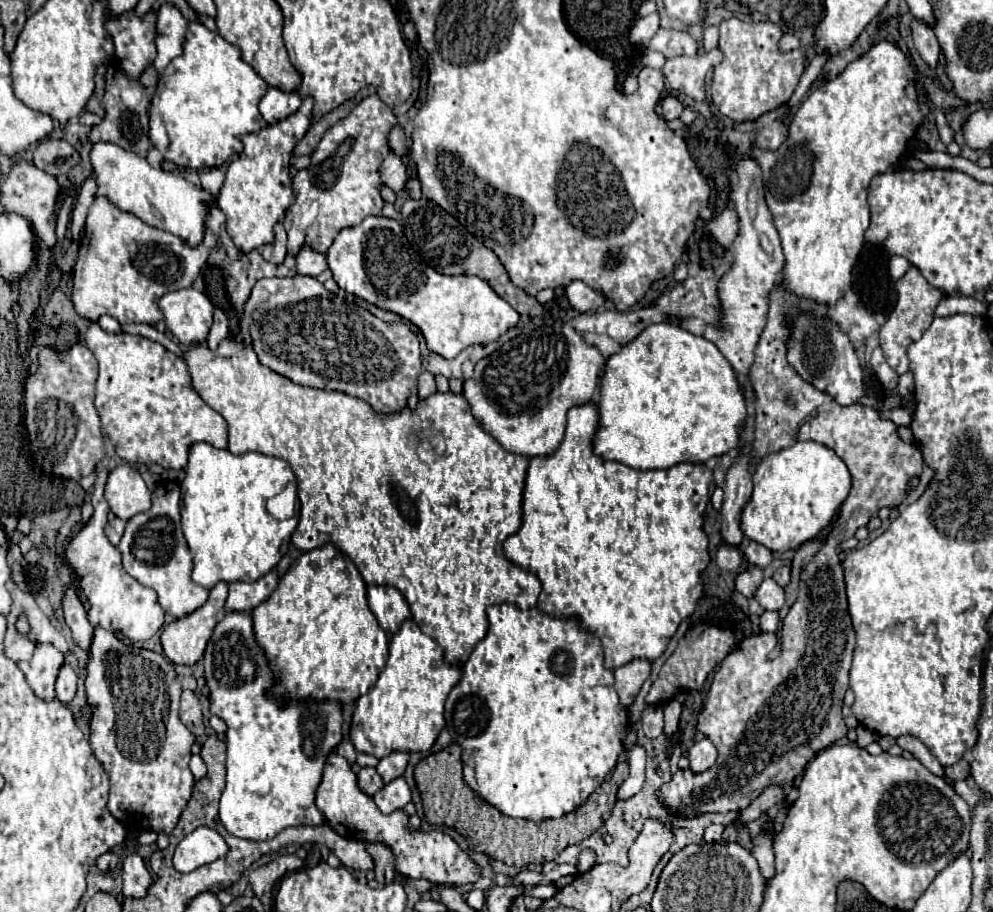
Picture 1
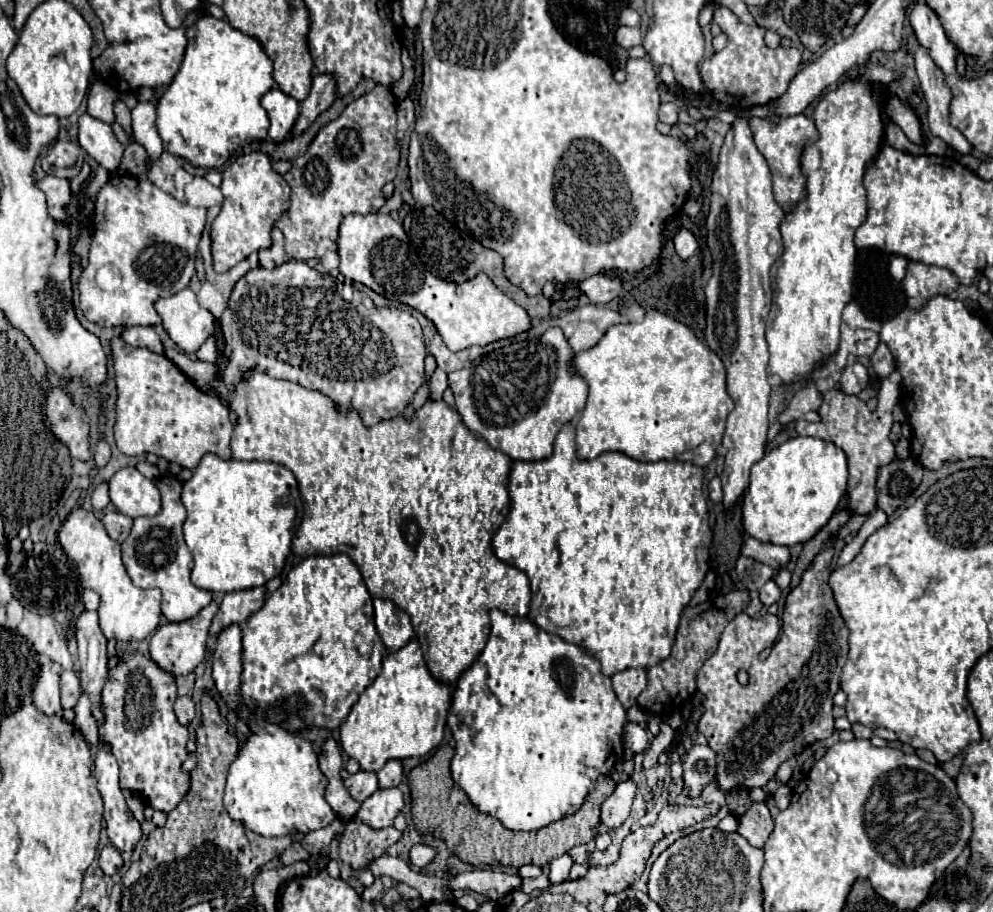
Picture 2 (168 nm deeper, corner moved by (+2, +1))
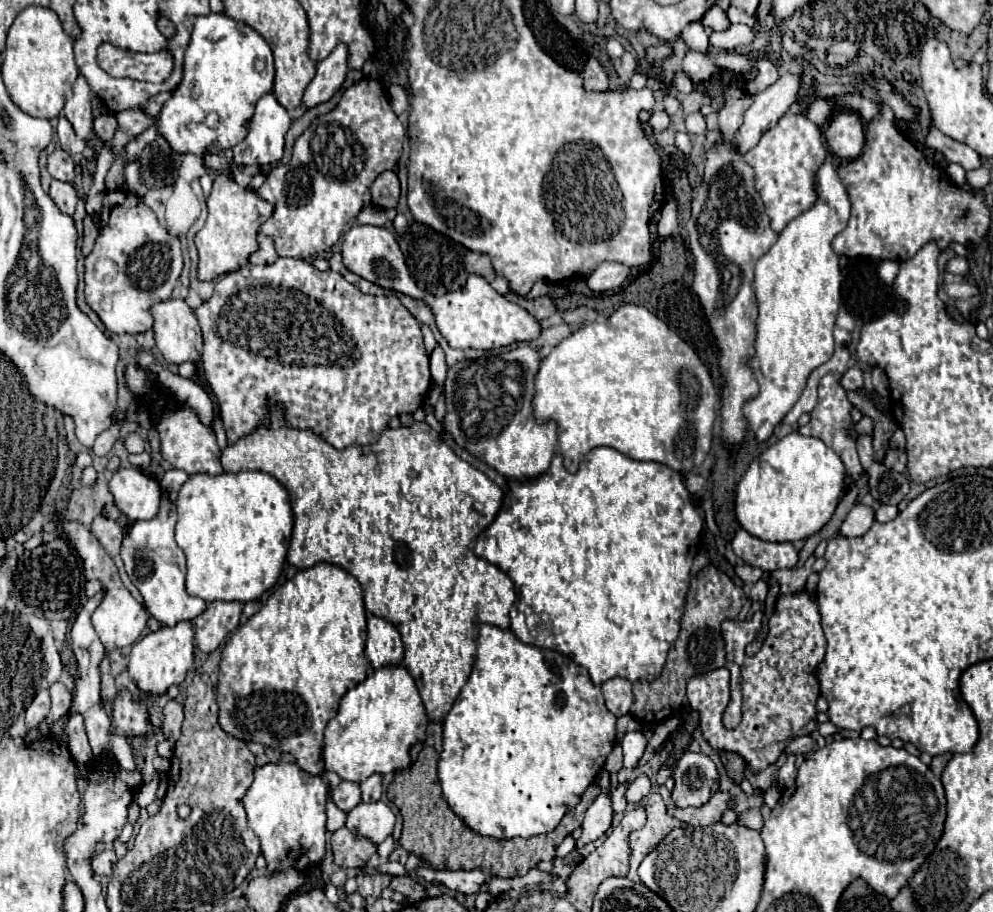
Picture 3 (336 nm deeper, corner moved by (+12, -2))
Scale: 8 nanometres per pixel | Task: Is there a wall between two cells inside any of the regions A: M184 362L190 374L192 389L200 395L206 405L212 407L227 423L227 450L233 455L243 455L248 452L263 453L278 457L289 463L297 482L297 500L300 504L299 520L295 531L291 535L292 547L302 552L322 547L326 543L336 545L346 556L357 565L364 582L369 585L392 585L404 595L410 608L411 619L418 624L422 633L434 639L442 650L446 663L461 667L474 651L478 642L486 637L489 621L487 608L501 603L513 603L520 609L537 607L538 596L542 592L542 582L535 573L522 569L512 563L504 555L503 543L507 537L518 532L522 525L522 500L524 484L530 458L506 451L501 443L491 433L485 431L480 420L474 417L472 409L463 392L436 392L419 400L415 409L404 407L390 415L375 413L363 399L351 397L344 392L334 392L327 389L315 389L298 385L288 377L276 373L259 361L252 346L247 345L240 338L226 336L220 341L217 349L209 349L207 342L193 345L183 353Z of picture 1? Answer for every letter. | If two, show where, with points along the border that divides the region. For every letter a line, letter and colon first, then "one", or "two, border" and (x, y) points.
A: one

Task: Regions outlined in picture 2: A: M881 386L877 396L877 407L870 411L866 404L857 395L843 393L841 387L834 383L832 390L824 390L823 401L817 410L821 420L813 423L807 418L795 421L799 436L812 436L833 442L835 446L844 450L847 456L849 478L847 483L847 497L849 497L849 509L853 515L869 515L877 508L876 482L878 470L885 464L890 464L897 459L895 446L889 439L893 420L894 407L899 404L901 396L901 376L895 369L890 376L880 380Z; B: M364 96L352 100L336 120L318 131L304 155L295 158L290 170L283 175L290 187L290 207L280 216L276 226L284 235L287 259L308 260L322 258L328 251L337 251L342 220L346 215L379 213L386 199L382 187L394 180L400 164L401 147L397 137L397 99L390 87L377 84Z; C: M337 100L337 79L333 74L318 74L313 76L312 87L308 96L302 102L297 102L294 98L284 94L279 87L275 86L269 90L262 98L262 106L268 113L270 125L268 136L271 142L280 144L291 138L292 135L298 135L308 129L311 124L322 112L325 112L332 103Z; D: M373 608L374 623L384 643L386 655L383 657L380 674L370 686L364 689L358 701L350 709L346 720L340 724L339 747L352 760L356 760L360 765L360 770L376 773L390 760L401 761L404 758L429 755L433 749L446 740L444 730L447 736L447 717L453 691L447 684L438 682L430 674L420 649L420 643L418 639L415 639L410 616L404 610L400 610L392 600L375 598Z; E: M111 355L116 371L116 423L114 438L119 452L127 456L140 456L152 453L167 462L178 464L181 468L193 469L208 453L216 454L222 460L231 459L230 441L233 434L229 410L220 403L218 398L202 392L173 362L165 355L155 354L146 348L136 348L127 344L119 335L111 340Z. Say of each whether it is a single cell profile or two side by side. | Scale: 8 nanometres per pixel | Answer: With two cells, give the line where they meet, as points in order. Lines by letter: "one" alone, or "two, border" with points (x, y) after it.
A: one
B: one
C: two, border (299, 102), (298, 117), (292, 128), (293, 134)
D: two, border (414, 639), (410, 639), (397, 650), (386, 654)
E: one

